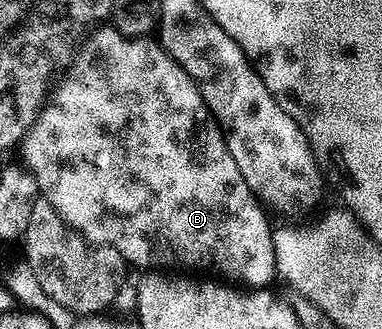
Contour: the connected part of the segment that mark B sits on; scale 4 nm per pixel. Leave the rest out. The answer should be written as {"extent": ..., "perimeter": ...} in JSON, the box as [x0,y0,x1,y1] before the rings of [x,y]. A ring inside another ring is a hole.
{"extent":[20,25,275,289],"perimeter":[[[98,25],[81,40],[62,76],[63,79],[58,79],[56,86],[49,92],[48,102],[41,108],[32,126],[26,130],[20,150],[22,159],[26,162],[25,170],[32,177],[36,177],[39,196],[50,202],[52,209],[56,209],[59,217],[73,231],[78,232],[91,245],[116,249],[116,253],[120,253],[120,257],[124,257],[131,268],[146,267],[142,269],[197,273],[199,276],[213,277],[242,289],[266,289],[271,286],[270,282],[275,282],[274,232],[272,223],[266,220],[266,215],[262,212],[263,204],[248,185],[248,181],[244,181],[240,169],[236,169],[236,161],[232,161],[225,134],[214,120],[206,102],[202,100],[198,84],[192,77],[188,77],[188,73],[184,73],[182,66],[163,49],[161,43],[150,37],[121,35],[113,25]]]}

